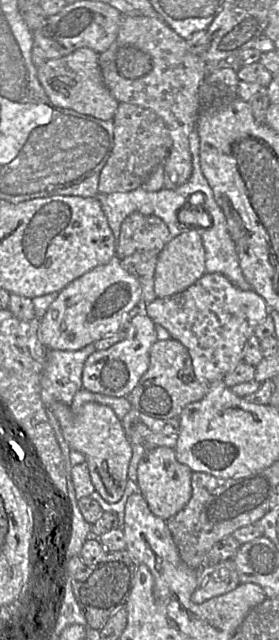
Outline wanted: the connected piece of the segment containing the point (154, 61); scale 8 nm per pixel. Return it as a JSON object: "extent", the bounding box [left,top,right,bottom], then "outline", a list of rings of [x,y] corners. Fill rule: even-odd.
{"extent":[98,16,208,189],"outline":[[[124,16],[116,40],[106,51],[99,54],[98,60],[103,81],[119,103],[150,109],[164,121],[172,140],[171,149],[163,161],[164,188],[176,189],[188,182],[193,172],[190,136],[199,114],[199,92],[203,80],[208,75],[207,64],[200,56],[192,54],[187,40],[163,21],[144,16]]]}

